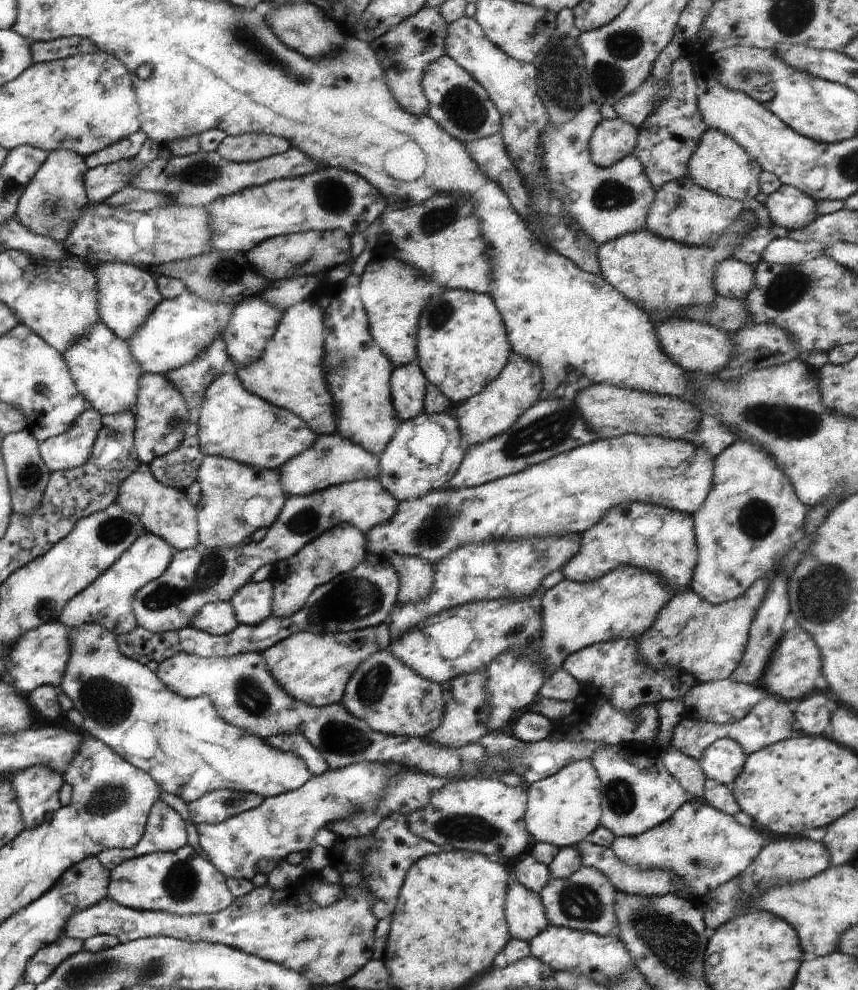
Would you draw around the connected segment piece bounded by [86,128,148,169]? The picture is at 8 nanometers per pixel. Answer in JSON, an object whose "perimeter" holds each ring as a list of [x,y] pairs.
{"perimeter":[[[140,128],[140,130],[135,134],[132,134],[132,136],[123,138],[122,141],[115,142],[114,144],[103,148],[101,151],[88,155],[86,157],[87,167],[91,169],[100,165],[109,165],[121,160],[133,159],[147,139],[146,133]]]}

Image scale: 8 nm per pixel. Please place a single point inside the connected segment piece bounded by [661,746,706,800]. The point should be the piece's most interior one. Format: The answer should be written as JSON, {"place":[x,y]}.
{"place":[687,771]}

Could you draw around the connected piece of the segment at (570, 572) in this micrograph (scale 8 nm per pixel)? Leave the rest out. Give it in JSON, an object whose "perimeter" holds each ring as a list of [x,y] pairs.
{"perimeter":[[[622,503],[608,509],[594,525],[580,534],[580,548],[561,568],[566,579],[576,582],[595,581],[617,566],[630,565],[661,576],[674,591],[689,588],[697,563],[697,542],[692,516],[650,503]]]}

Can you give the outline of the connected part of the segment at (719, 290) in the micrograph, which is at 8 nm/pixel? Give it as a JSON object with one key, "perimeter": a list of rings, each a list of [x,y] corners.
{"perimeter":[[[725,258],[718,261],[712,273],[712,286],[716,295],[745,300],[752,288],[754,271],[749,264]]]}

